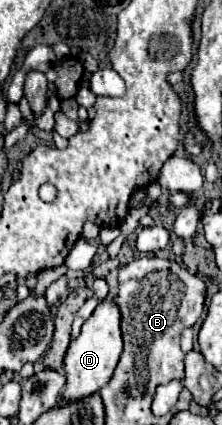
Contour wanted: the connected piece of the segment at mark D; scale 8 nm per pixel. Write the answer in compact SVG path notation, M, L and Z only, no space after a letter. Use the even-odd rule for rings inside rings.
M108 294L104 300L98 302L92 316L82 324L82 332L76 340L72 340L66 358L64 358L64 372L66 372L66 390L62 394L62 402L70 402L76 398L86 398L88 394L98 392L104 388L118 364L122 354L122 332L120 332L120 308L116 304L116 296Z

